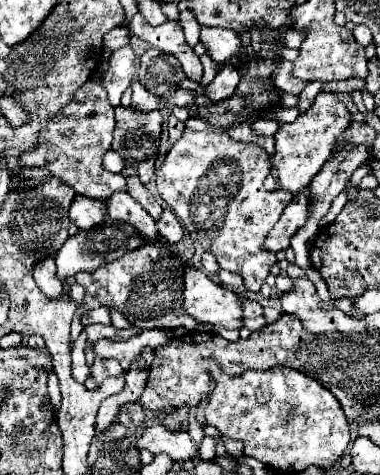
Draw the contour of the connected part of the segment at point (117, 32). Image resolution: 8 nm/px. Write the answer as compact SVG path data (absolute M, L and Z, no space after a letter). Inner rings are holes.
M118 26L110 34L106 34L102 38L102 42L104 44L114 44L114 50L118 50L118 48L122 48L122 46L128 44L128 34L130 34L130 30L126 26Z

